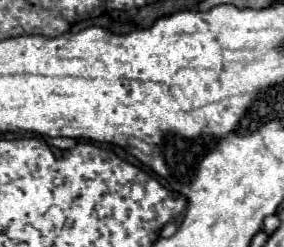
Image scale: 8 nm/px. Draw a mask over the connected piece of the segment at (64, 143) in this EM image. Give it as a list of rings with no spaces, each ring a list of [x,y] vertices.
[[[42,137],[42,139],[44,139],[44,141],[49,146],[58,147],[60,150],[63,151],[71,149],[77,144],[77,141],[75,139],[66,137],[57,137],[57,138]]]

